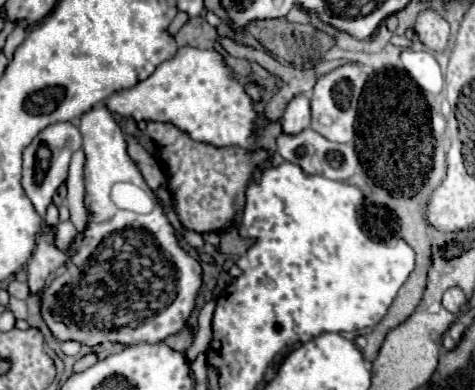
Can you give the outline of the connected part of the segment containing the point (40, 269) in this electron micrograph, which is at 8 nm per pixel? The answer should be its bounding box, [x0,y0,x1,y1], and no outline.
[26,224,68,292]

